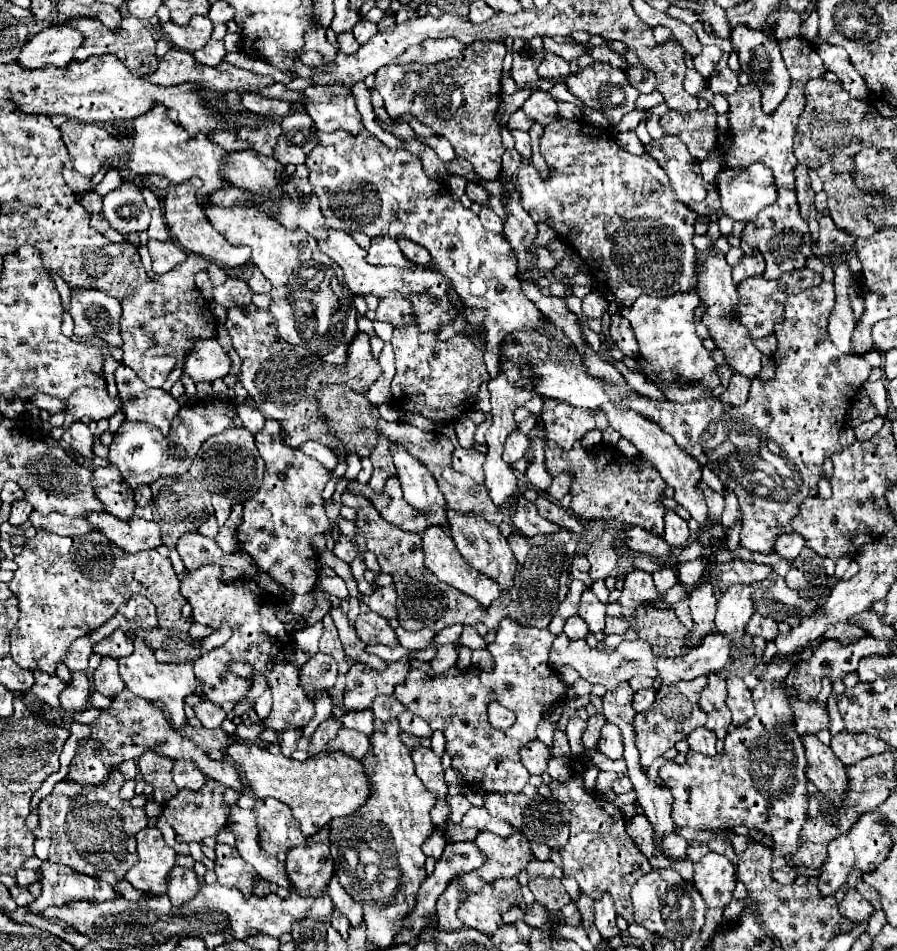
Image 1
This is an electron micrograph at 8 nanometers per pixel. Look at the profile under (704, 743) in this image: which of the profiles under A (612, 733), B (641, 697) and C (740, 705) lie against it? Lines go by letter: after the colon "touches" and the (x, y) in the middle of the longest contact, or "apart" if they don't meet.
A: apart
B: apart
C: apart

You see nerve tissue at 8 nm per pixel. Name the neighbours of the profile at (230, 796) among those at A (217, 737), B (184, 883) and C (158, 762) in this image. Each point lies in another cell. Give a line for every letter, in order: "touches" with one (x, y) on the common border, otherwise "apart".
A: apart
B: apart
C: touches (171, 797)

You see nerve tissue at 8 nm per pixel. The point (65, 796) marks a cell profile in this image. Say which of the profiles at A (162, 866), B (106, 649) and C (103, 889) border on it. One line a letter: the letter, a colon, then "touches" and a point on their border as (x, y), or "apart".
A: touches (136, 851)
B: apart
C: touches (82, 873)

